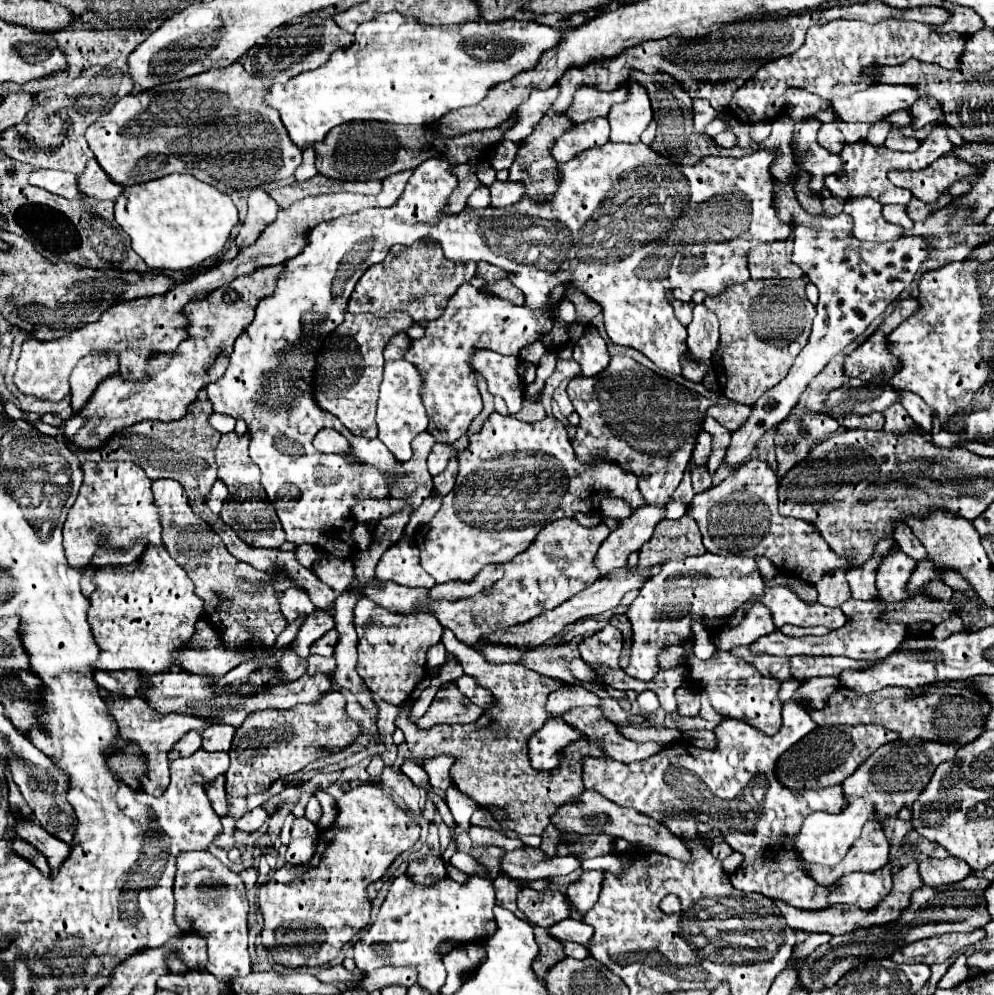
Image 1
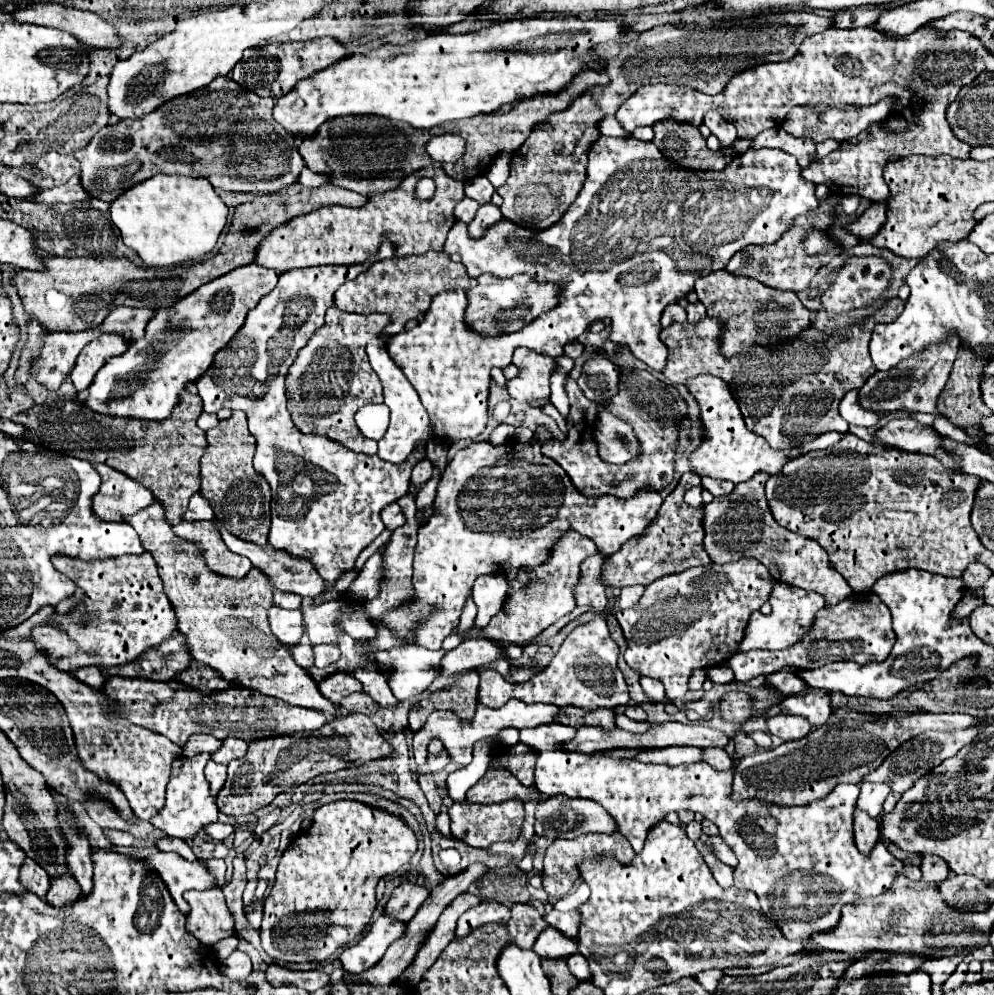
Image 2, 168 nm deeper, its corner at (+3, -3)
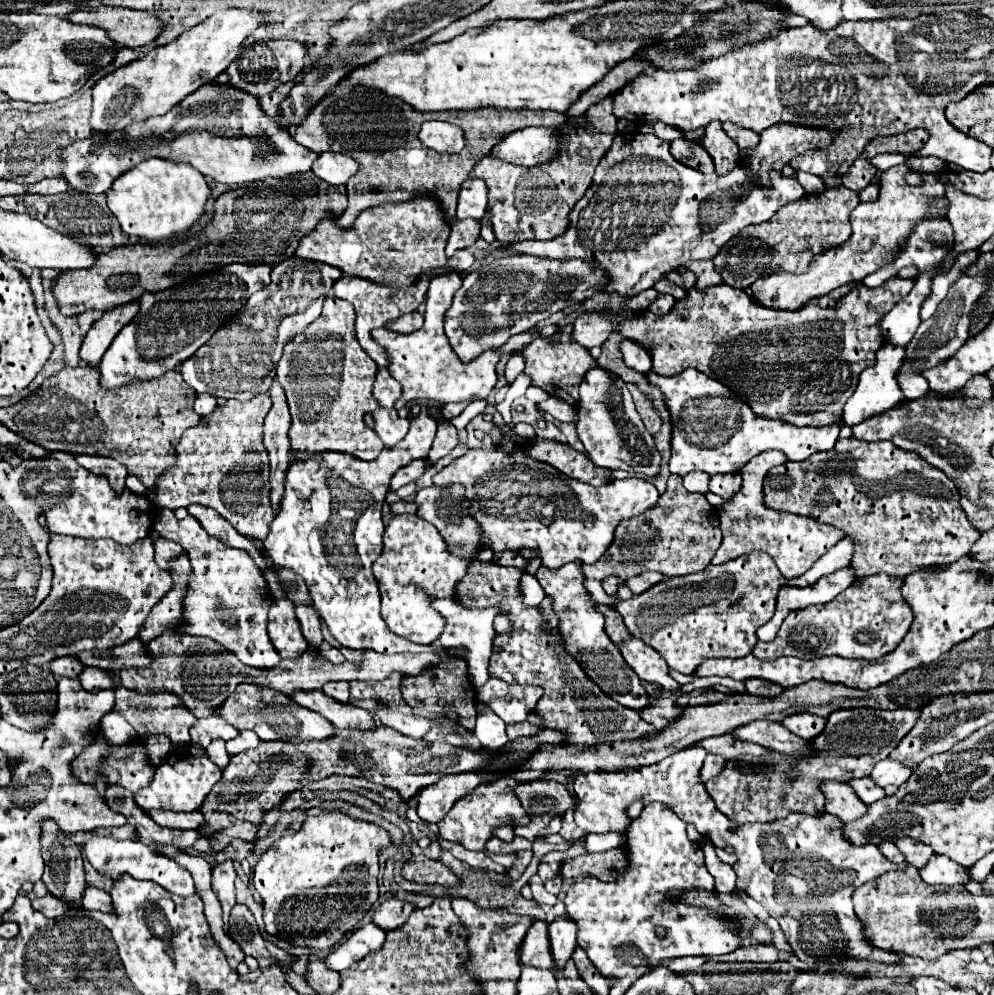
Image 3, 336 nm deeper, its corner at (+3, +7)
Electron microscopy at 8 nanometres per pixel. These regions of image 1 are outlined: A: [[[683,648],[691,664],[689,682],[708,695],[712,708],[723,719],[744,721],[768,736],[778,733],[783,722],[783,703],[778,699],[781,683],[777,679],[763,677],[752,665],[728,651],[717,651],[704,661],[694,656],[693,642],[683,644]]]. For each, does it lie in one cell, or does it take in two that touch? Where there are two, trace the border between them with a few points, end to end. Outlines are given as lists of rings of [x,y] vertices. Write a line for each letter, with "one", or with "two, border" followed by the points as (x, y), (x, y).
A: one

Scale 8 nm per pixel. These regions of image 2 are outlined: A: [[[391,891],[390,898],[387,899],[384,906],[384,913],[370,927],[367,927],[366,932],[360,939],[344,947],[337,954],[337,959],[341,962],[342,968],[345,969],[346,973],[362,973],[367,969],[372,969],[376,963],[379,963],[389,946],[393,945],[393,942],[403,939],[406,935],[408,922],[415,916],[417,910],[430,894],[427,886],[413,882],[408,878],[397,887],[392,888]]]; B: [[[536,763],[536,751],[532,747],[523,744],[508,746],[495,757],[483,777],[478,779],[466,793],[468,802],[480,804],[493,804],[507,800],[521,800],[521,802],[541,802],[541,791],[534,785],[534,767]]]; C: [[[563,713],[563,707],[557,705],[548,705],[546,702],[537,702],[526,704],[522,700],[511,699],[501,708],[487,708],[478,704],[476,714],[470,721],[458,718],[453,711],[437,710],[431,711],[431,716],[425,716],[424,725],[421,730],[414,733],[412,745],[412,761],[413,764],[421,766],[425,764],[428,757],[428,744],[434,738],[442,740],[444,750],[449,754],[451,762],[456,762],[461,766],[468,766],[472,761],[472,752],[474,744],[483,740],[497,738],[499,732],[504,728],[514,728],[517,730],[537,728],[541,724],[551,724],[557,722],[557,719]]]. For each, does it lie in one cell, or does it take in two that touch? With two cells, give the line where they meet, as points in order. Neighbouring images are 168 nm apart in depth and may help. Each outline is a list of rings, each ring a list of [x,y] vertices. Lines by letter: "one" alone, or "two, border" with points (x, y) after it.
A: two, border (384, 913), (386, 912), (407, 923)
B: two, border (491, 763), (493, 766), (501, 766), (507, 769), (522, 784), (533, 785)
C: one

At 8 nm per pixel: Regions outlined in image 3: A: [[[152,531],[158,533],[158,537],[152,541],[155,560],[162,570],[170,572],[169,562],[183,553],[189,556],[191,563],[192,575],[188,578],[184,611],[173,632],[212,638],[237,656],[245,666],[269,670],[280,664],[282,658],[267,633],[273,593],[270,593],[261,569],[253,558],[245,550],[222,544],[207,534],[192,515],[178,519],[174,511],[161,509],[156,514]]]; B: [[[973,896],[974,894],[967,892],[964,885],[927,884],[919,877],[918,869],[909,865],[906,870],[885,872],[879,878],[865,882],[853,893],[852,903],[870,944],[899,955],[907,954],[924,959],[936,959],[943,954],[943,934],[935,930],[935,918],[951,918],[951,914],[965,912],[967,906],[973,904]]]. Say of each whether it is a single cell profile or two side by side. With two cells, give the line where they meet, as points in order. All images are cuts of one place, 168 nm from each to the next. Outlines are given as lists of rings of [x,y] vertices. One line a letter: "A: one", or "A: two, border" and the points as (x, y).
A: two, border (158, 535), (176, 542), (186, 552)
B: one

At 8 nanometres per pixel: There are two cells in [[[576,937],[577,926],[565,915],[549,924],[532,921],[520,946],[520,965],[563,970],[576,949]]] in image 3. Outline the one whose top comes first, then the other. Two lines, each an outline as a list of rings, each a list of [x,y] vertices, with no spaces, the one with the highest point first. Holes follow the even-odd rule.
[[[564,915],[548,924],[548,934],[554,967],[563,970],[577,946],[577,926]]]
[[[532,921],[525,934],[520,951],[520,965],[532,965],[540,969],[553,969],[553,956],[550,951],[548,924]]]

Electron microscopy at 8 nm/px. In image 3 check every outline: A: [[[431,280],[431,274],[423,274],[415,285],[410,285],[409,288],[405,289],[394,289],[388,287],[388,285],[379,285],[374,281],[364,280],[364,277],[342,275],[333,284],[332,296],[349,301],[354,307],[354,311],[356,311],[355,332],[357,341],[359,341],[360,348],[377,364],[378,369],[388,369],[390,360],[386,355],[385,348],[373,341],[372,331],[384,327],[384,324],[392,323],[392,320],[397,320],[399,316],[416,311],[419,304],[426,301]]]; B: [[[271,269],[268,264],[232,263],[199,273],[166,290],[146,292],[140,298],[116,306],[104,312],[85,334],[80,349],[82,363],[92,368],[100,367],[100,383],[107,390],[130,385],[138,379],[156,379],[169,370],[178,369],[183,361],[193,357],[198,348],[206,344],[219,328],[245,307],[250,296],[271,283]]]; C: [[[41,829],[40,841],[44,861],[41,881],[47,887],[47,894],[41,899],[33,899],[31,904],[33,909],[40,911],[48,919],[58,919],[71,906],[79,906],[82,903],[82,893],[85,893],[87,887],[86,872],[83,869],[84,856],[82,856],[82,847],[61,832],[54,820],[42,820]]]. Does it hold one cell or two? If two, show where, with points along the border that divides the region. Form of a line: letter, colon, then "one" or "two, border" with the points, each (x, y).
A: one
B: two, border (140, 298), (138, 310), (114, 336), (110, 346), (101, 356), (100, 366)
C: two, border (47, 893), (62, 899), (70, 906)

